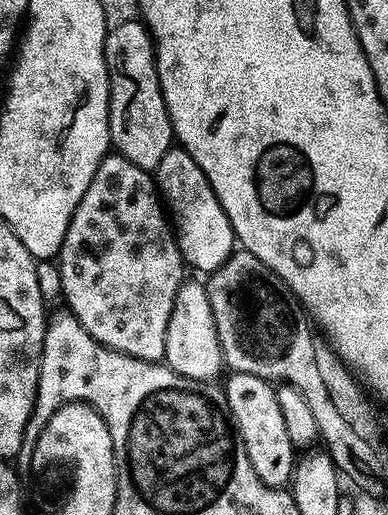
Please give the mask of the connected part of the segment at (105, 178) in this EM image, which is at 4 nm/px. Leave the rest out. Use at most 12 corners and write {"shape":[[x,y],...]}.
{"shape":[[104,157],[60,247],[67,311],[164,360],[186,265],[155,179]]}

